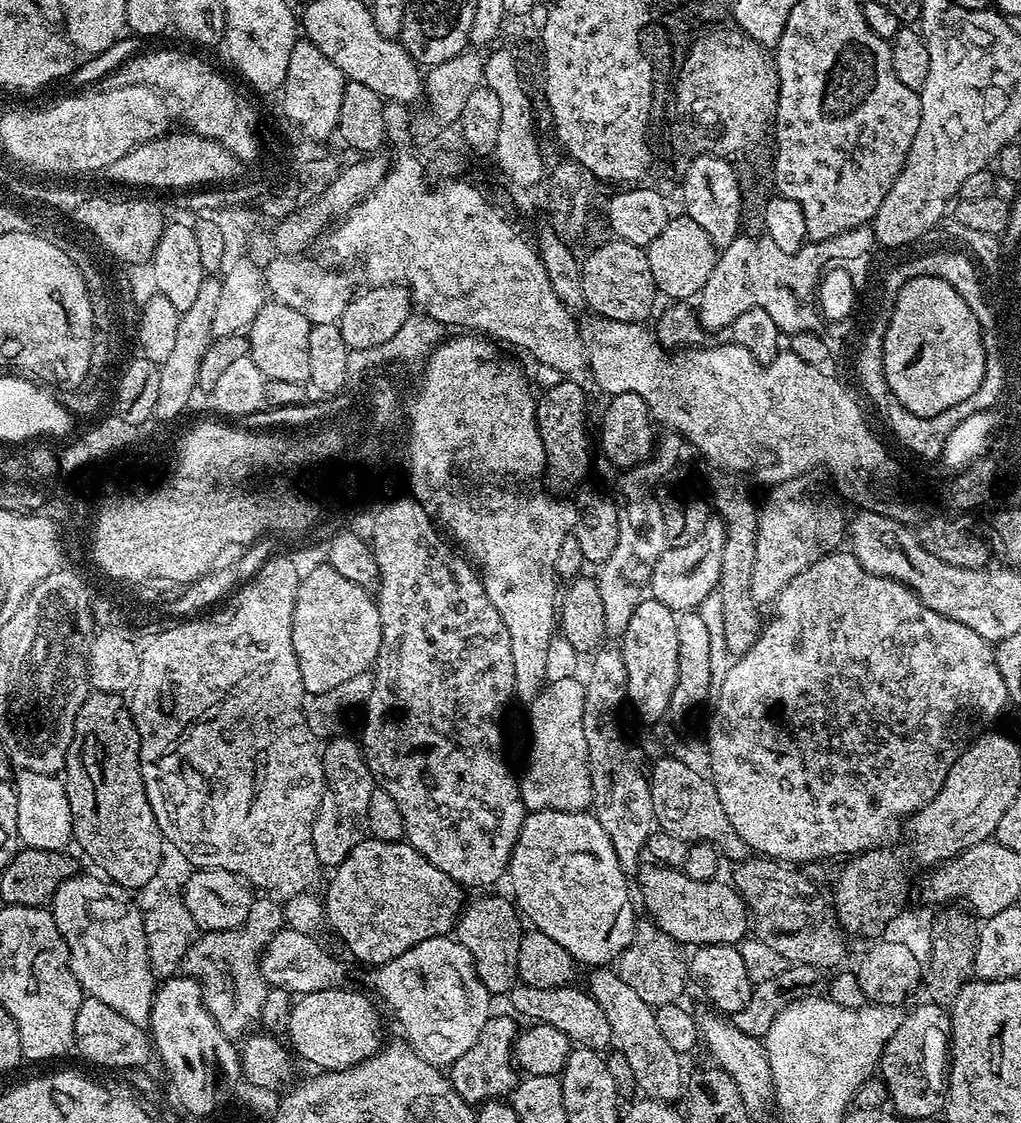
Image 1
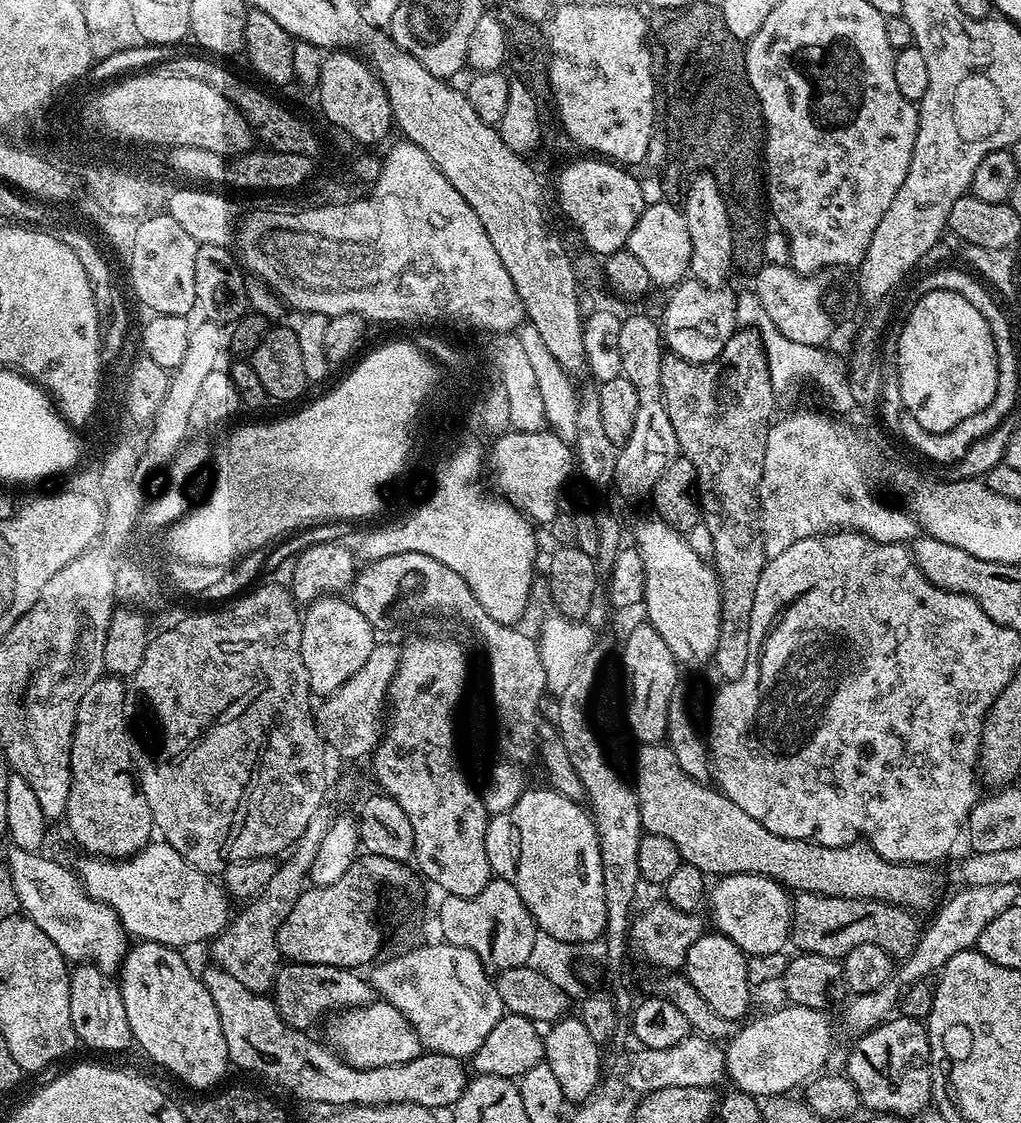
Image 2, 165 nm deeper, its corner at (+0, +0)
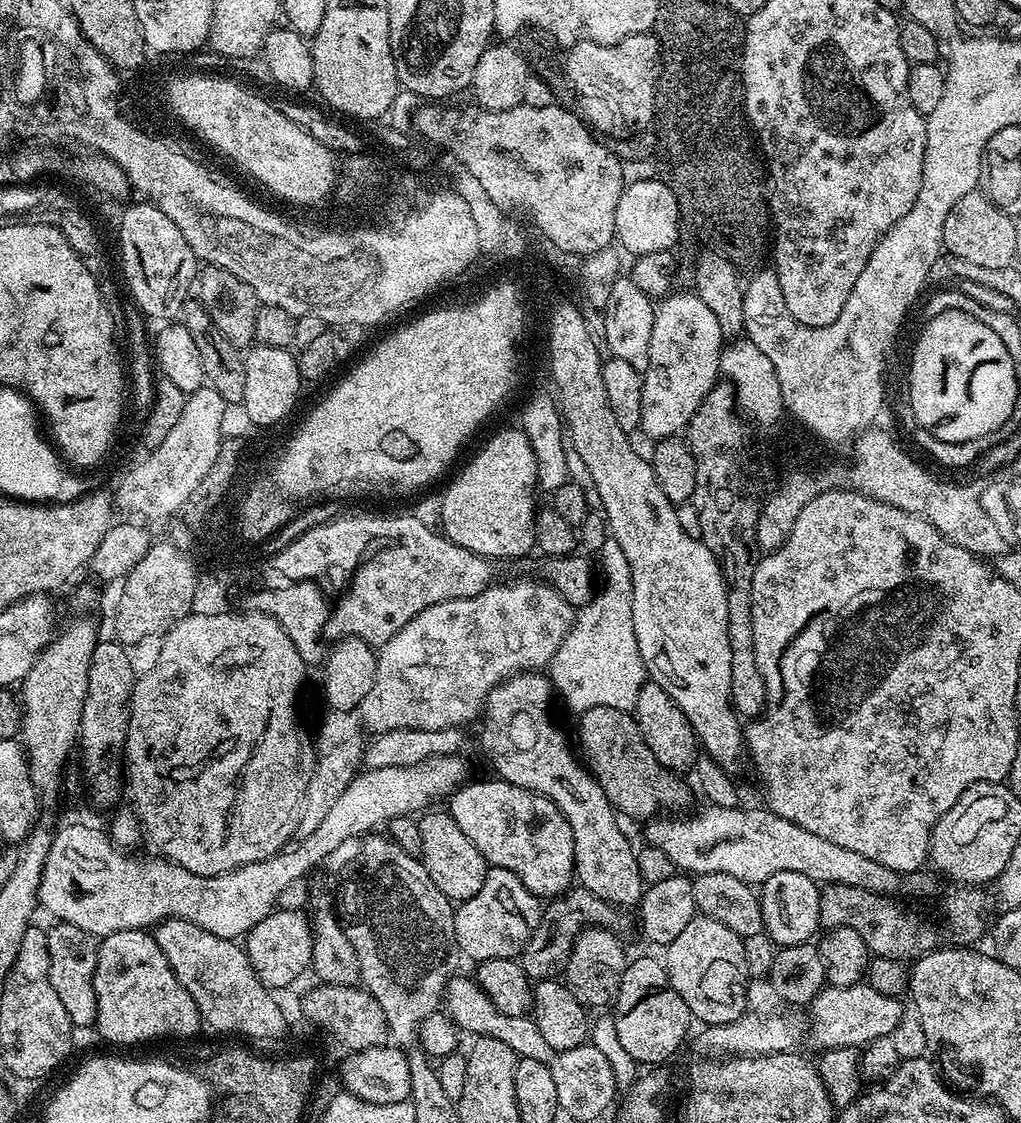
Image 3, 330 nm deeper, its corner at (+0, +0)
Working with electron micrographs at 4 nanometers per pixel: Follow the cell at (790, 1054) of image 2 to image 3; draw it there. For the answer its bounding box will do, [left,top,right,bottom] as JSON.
[810,982,904,1050]

